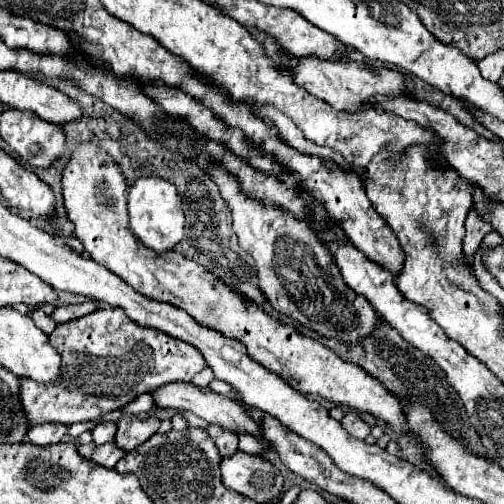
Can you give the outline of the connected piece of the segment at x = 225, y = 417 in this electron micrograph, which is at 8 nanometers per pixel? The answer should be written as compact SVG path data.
M167 383L165 387L159 387L159 389L151 391L151 395L153 395L153 401L155 401L157 407L185 409L185 411L191 411L191 413L199 415L207 423L217 423L217 425L221 425L221 427L225 427L225 429L229 429L233 433L247 431L247 433L255 435L257 439L263 439L259 425L243 411L243 407L235 399L229 399L225 395L217 395L209 387L207 389L201 389L201 387L195 387L193 383Z

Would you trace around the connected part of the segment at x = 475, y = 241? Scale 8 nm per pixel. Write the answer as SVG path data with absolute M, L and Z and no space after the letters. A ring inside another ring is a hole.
M471 207L467 221L465 221L465 237L463 237L463 253L467 257L475 255L475 251L479 249L483 237L491 231L491 225L487 221L481 219L479 211L475 211L475 207Z

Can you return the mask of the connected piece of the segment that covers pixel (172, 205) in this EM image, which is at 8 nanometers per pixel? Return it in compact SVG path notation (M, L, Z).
M155 175L137 179L129 189L129 221L133 235L153 251L169 251L183 239L185 217L181 211L181 197L173 183Z

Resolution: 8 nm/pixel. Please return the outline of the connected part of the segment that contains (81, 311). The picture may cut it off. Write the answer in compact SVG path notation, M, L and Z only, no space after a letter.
M85 301L85 303L77 303L77 305L65 305L65 307L57 307L51 317L61 325L61 323L67 323L67 321L73 321L73 319L81 319L83 315L93 313L97 307L99 305L95 301Z

